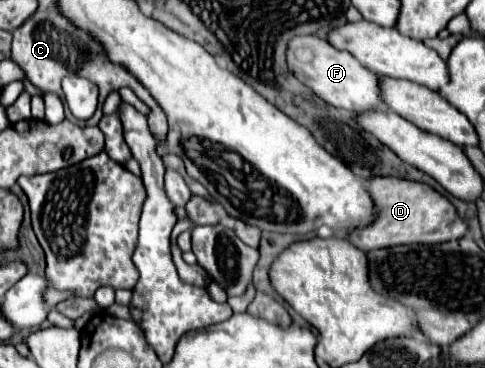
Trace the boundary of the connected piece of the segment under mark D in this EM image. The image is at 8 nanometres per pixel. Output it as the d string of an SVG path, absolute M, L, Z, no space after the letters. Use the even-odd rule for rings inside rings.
M372 176L368 178L368 192L376 206L376 220L346 236L346 240L364 252L368 248L388 248L396 244L440 244L468 232L468 226L458 218L450 200L424 182L396 176Z

